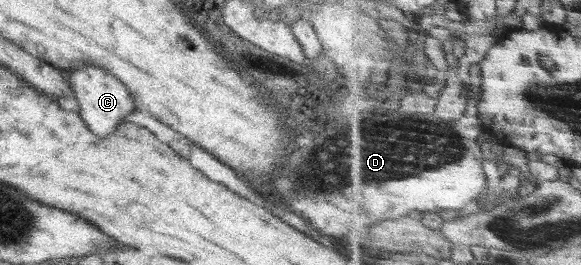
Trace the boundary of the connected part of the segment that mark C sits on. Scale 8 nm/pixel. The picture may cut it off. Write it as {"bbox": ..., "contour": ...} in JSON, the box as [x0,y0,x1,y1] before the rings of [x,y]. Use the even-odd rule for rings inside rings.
{"bbox":[65,67,136,139],"contour":[[[83,67],[81,71],[71,71],[65,74],[79,104],[78,115],[87,127],[101,139],[115,137],[119,131],[119,125],[136,110],[133,96],[125,84],[121,83],[117,77],[113,77],[111,73],[103,69],[95,69],[95,67]]]}

